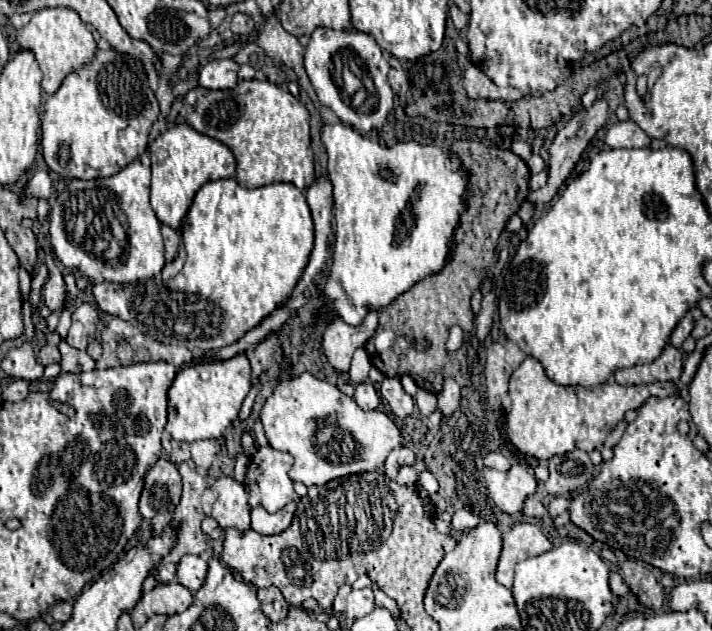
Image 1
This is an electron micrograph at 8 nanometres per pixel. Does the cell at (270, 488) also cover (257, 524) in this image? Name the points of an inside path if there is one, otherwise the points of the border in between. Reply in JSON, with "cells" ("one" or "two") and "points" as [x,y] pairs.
{"cells":"two","points":[[251,507],[262,506],[268,512],[274,513],[282,510],[282,508],[285,508],[292,502],[297,502]]}

